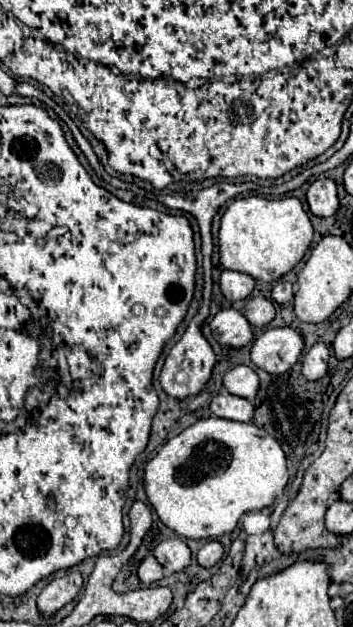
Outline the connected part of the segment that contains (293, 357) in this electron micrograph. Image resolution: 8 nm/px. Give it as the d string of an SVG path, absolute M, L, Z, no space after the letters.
M268 328L252 346L252 362L270 374L288 372L304 350L304 338L298 330Z

